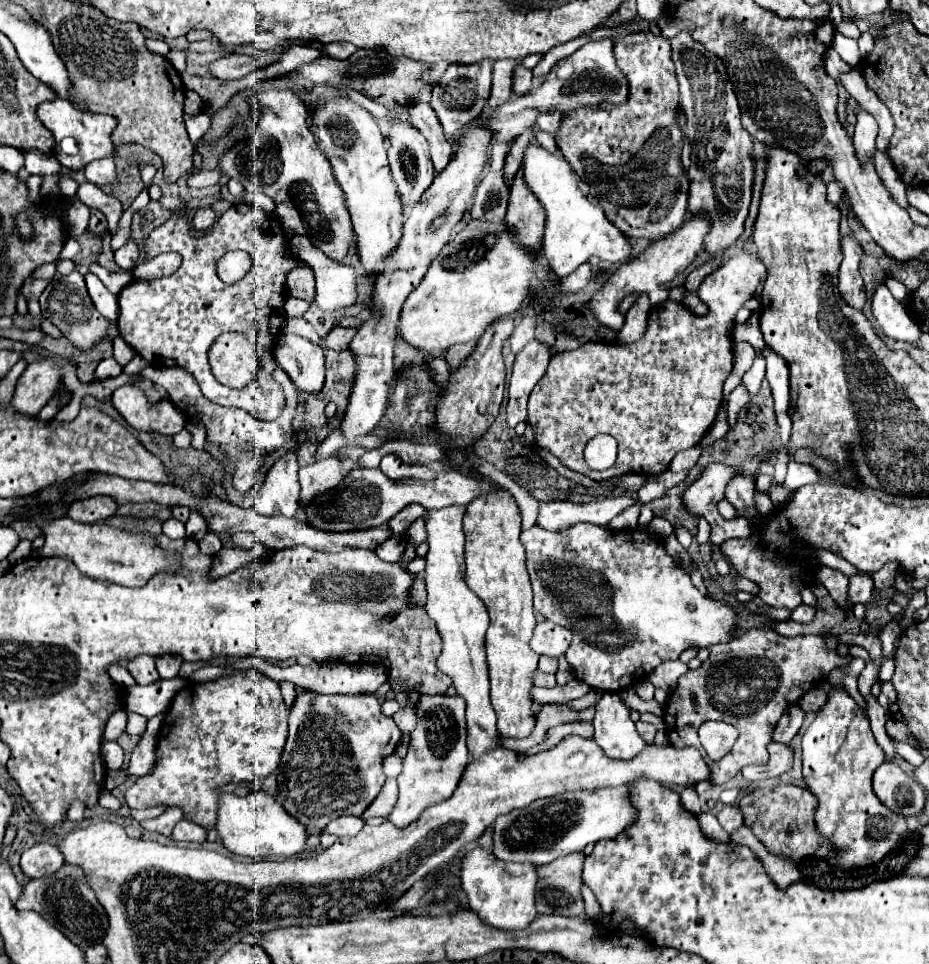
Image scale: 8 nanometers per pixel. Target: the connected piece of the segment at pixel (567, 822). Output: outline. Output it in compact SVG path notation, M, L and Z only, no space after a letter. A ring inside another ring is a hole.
M606 787L598 791L574 791L574 793L562 793L560 797L548 797L538 799L530 803L528 807L510 811L496 819L494 823L494 855L504 861L532 861L536 865L546 865L558 857L564 857L574 851L584 851L586 845L594 845L600 839L614 839L624 829L628 829L636 821L636 807L630 801L630 787Z

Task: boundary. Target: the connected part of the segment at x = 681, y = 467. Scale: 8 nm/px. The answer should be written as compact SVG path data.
M696 445L694 449L688 449L684 453L678 453L672 459L672 463L670 463L670 471L690 471L696 465L696 461L698 461L700 451L702 451L702 447Z

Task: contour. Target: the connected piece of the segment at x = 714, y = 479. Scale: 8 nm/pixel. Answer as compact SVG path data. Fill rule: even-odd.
M710 463L682 493L682 505L686 511L696 517L704 517L710 523L714 545L720 545L728 539L728 525L724 525L724 517L716 505L725 498L724 485L728 485L728 477L732 477L732 473L736 473L736 467Z

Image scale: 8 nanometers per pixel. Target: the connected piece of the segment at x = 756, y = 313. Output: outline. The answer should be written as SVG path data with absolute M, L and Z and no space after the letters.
M762 307L754 309L750 313L750 319L744 323L744 325L736 324L733 329L733 342L738 343L742 341L748 341L756 351L762 349L766 343L762 339L762 333L760 333L760 325L758 325L758 319L762 315Z

